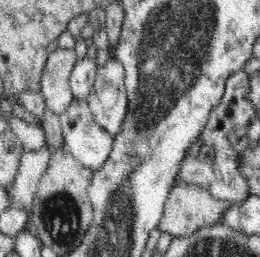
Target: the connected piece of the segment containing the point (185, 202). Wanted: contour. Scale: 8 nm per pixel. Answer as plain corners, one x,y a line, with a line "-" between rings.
175,181
173,188
164,204
163,217
159,222
158,230
168,232
173,237
189,236
195,234
199,229
213,225
221,225
225,212
231,205
235,204
233,199
221,199
212,195
207,188
195,183

